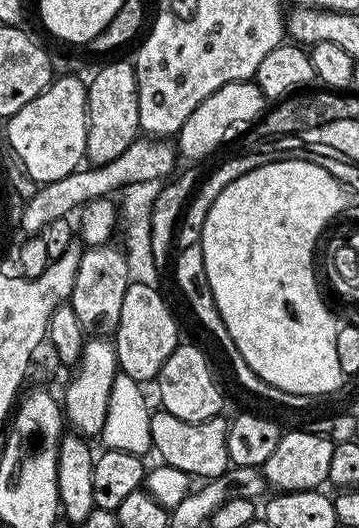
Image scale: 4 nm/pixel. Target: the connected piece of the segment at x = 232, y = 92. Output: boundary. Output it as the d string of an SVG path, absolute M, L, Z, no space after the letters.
M238 80L221 86L221 90L209 94L209 98L205 98L205 102L201 102L201 106L197 106L197 110L193 110L189 118L185 118L185 126L181 126L177 134L178 155L187 160L205 159L210 152L217 151L226 142L230 132L235 132L246 124L254 125L262 117L268 104L263 91L251 80Z

